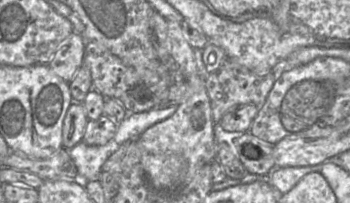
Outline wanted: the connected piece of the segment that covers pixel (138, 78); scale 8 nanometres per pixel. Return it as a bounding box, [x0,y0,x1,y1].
[82,41,172,113]

